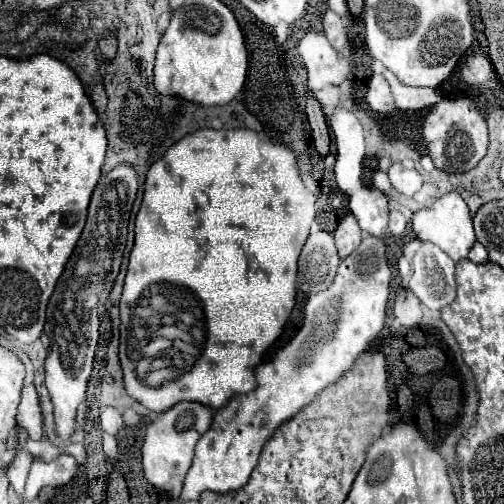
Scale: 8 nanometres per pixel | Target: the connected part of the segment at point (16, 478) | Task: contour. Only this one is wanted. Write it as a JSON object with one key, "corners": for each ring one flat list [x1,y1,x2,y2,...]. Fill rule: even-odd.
{"corners":[[19,451,15,461,9,465,7,469,7,479,11,483,11,487,15,489,15,493,23,499,23,491,25,491,25,479,27,479,27,473,29,473,29,467,31,467,31,461,33,457,27,453,27,451]]}

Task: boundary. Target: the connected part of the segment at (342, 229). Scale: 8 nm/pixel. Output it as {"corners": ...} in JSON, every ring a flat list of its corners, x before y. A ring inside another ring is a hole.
{"corners":[[347,213,341,219,341,223,339,223,339,227,335,229,333,235,335,235,335,245,339,249,341,259,345,259,349,253,353,253,363,239,363,231,361,231,357,219,353,217,353,213]]}

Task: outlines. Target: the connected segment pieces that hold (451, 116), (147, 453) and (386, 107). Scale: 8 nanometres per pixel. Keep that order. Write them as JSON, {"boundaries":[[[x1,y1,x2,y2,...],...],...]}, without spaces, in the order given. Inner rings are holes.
{"boundaries":[[[467,97,441,99,427,115,422,134,435,167,447,173,465,173,473,169,485,157,489,145,487,123,473,105,473,101]],[[183,401,171,407,169,411,161,413,161,417,147,425,145,439,143,439,143,473,145,479,159,491,169,493,171,497,179,497,185,475,191,467,193,449,199,437,211,427,213,411,201,403]],[[375,73,369,81,369,91,367,91,367,103,373,111,377,113,393,113,395,111,395,101,393,101,393,93,391,87,387,83,387,79,381,73]]]}

